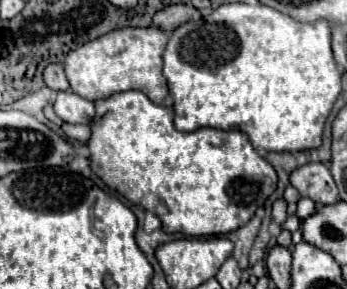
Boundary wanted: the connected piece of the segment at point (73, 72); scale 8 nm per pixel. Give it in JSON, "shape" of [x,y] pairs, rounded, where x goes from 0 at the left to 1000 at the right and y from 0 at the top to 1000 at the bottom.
{"shape":[[[424,90],[424,97],[343,97],[308,111],[262,145],[245,145],[222,173],[205,173],[187,208],[187,256],[205,291],[205,311],[251,346],[314,339],[331,318],[406,311],[435,353],[470,360],[487,332],[481,284],[464,256],[470,235],[470,173],[481,159],[481,111]]]}

